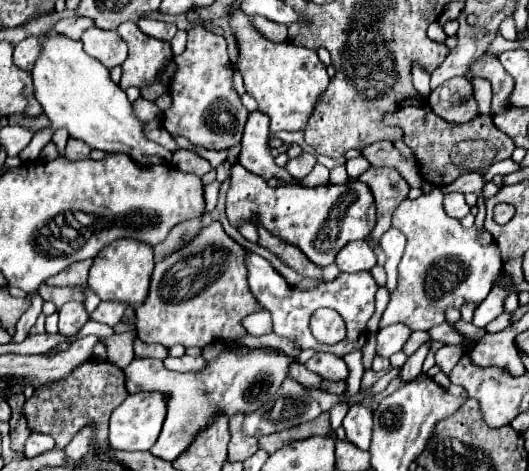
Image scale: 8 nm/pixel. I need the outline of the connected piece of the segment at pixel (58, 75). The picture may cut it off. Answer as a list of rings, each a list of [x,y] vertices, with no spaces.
[[[46,33],[40,39],[42,53],[32,69],[34,77],[34,93],[44,113],[52,121],[52,127],[46,127],[34,135],[34,139],[20,151],[22,161],[38,159],[42,147],[52,139],[52,133],[60,127],[68,129],[68,133],[76,139],[82,139],[92,149],[118,155],[128,155],[140,167],[152,165],[170,165],[172,153],[162,145],[146,139],[144,123],[134,115],[132,103],[126,93],[110,79],[110,73],[100,61],[88,57],[80,45],[80,41],[60,37],[58,33]]]

